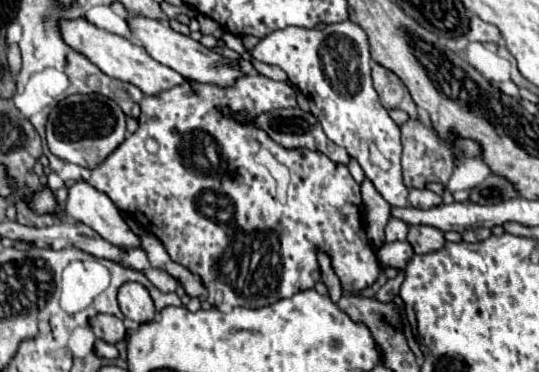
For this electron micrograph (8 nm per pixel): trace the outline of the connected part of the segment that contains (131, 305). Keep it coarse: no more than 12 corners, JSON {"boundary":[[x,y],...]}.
{"boundary":[[138,282],[118,290],[122,314],[138,324],[156,316],[150,292]]}

